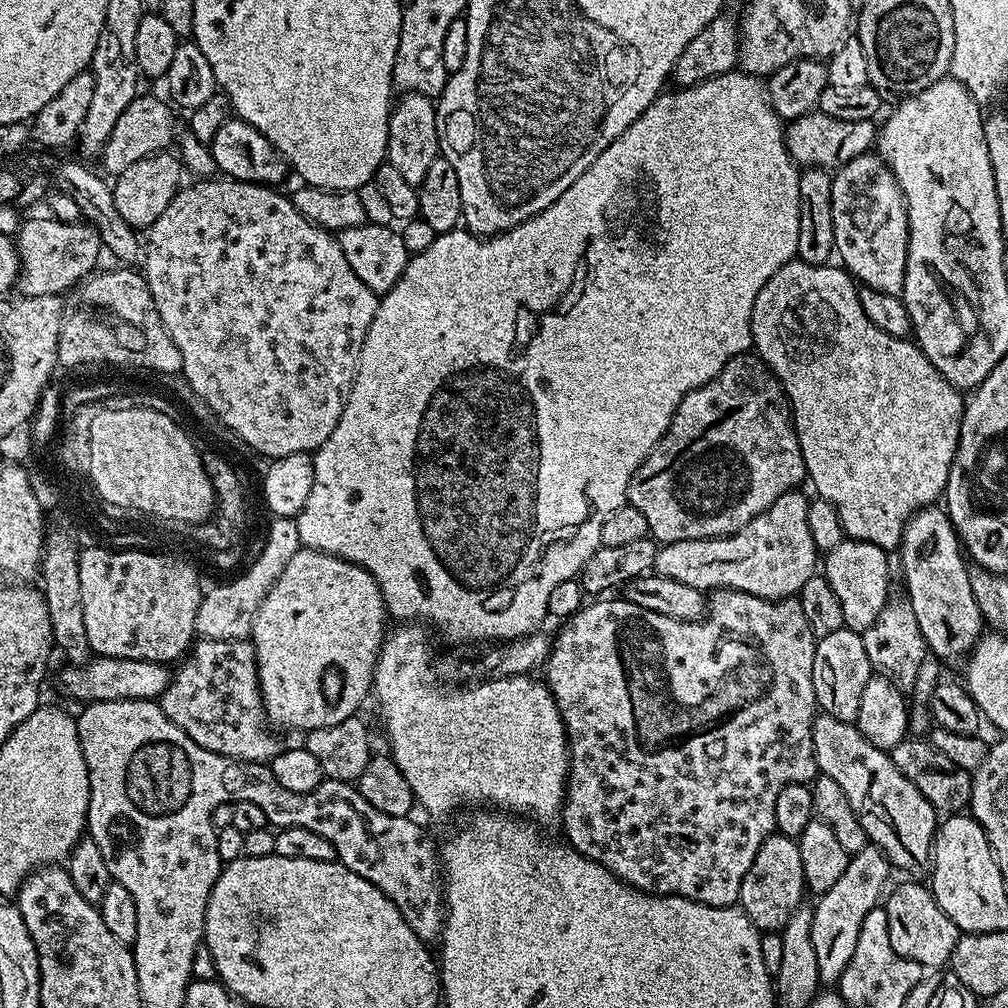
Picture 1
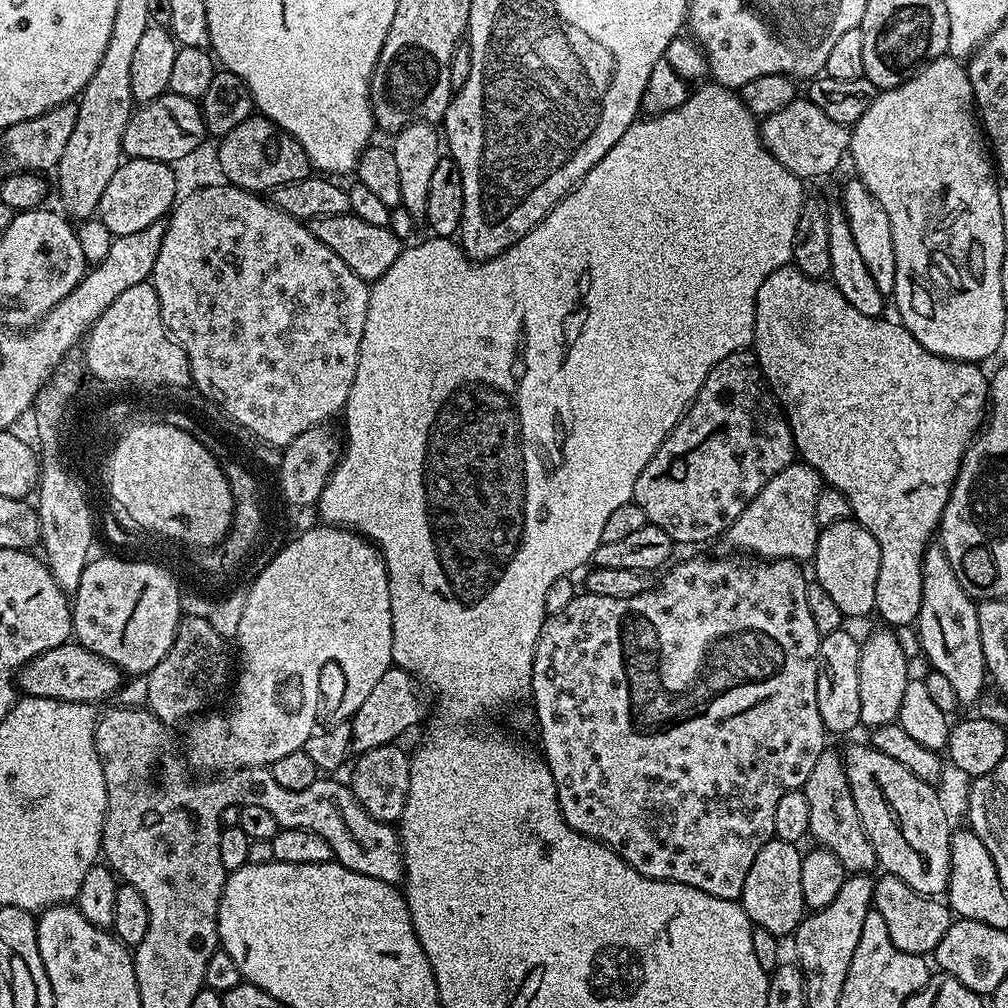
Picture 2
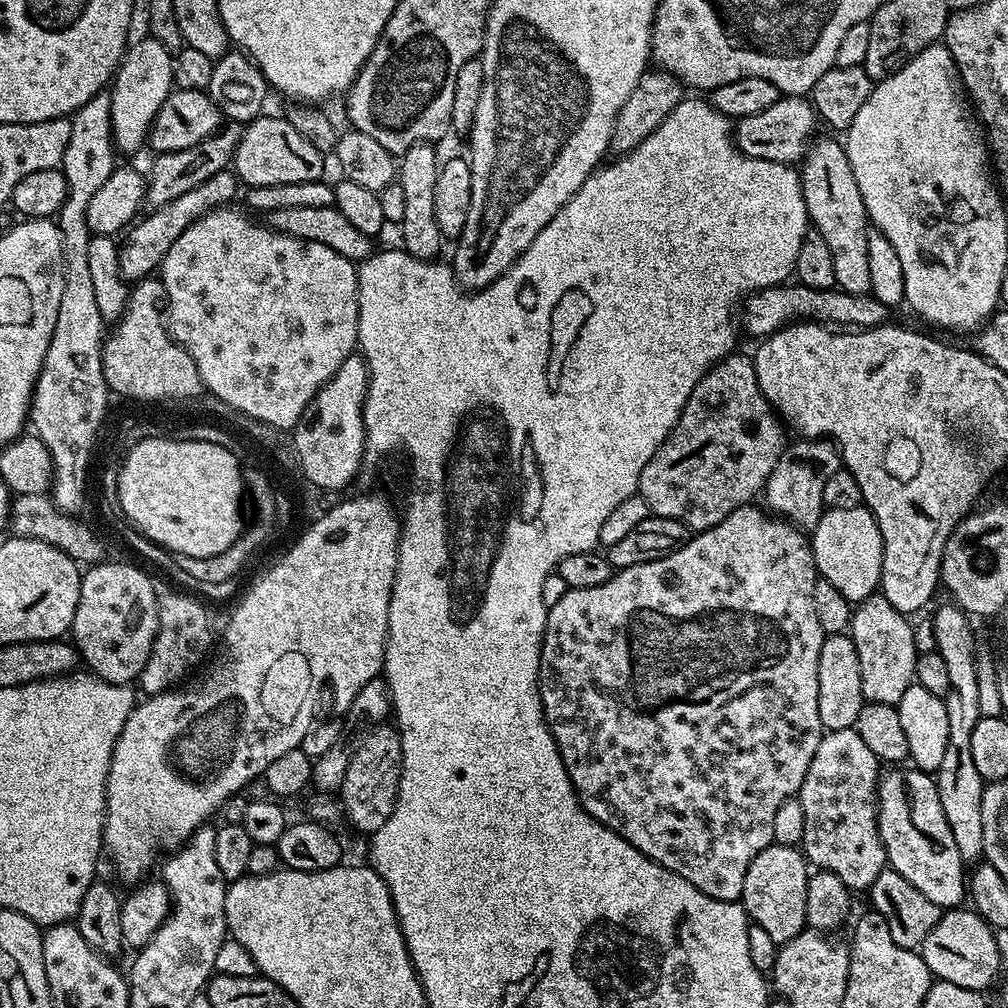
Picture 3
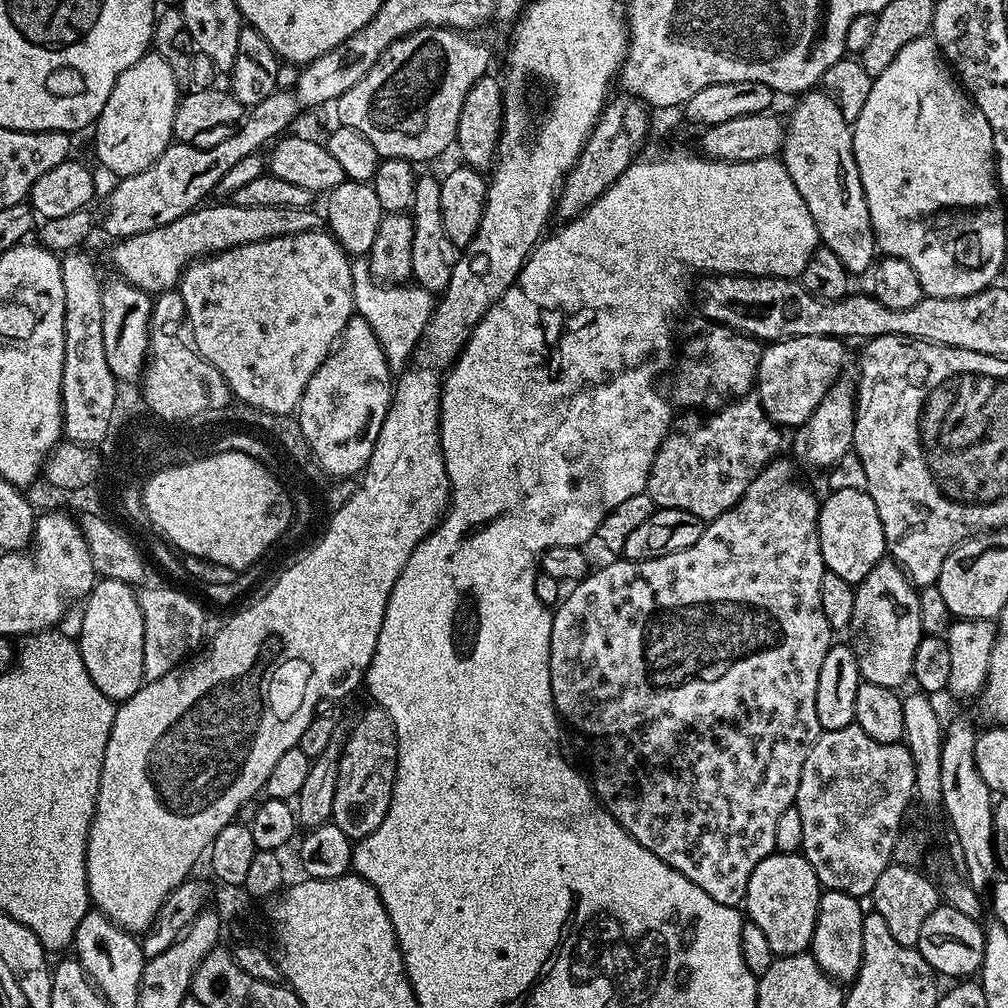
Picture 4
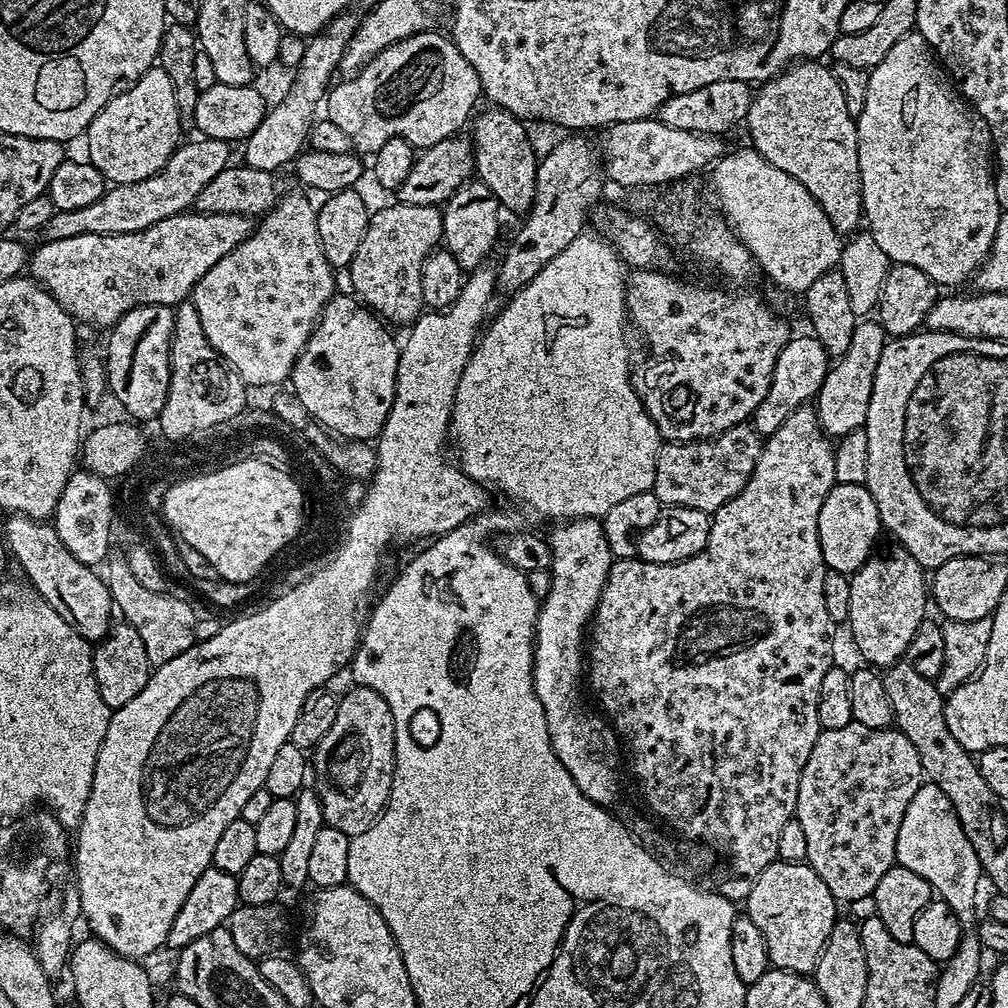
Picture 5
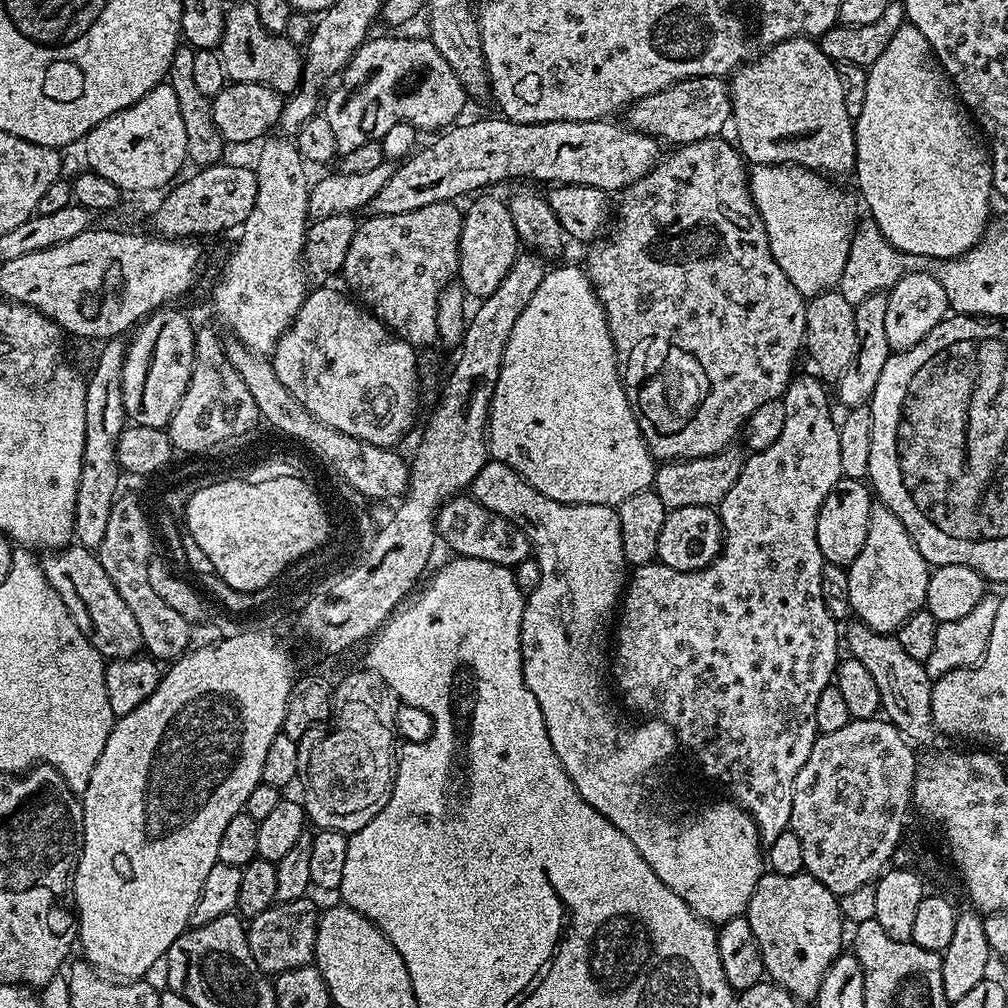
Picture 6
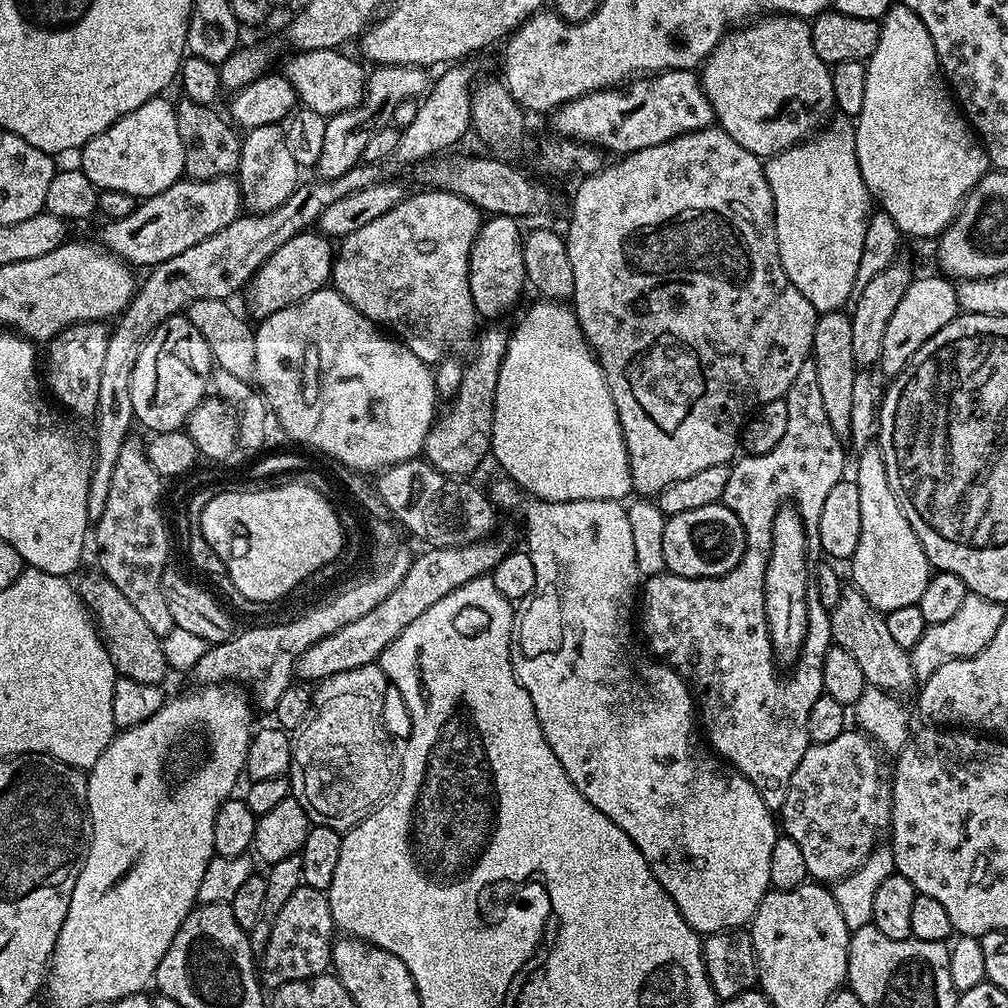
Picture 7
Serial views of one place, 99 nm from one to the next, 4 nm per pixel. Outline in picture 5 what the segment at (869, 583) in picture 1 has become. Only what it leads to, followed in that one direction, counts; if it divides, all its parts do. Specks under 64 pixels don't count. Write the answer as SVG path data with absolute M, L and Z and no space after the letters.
M836 483L830 494L826 494L822 510L818 510L818 538L825 565L833 572L851 574L858 571L869 556L873 555L879 536L882 536L882 525L878 506L868 487L862 484Z

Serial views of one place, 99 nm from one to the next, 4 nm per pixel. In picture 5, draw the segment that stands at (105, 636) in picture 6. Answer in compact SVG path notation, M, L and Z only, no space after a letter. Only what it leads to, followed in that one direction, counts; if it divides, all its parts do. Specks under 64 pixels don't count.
M15 514L7 517L4 524L3 543L8 545L8 551L20 563L22 571L28 575L33 584L35 595L45 600L50 607L58 610L66 622L74 626L74 630L89 642L99 642L108 635L110 621L114 616L112 595L108 589L105 577L100 576L91 564L78 562L66 546L62 546L62 538L58 538L55 527L43 520L32 520L29 516Z

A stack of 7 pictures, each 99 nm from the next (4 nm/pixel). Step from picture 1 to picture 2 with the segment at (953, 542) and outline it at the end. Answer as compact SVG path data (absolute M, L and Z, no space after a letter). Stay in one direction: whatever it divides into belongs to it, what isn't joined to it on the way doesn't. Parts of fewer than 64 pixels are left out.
M930 546L922 562L922 609L916 623L919 649L925 654L929 667L945 675L954 689L961 707L975 705L985 691L988 675L982 642L979 641L977 603L962 590L961 583L950 566L943 548Z

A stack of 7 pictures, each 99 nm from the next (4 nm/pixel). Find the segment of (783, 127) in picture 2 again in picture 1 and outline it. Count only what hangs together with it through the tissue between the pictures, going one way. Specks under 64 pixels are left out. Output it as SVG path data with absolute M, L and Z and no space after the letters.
M819 110L799 116L785 127L787 150L797 165L829 170L835 170L846 162L865 155L875 145L877 135L878 126L873 119L851 121L831 118Z

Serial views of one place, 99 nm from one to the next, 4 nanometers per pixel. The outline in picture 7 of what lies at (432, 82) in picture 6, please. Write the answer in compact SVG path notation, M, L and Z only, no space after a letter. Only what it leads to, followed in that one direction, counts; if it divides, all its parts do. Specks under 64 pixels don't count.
M386 64L376 66L366 76L366 99L359 108L349 112L339 112L326 119L326 139L322 145L322 158L318 158L316 168L326 180L333 180L346 174L354 165L361 163L361 156L371 136L382 127L380 116L391 117L394 106L403 100L420 98L429 91L430 77L423 67L411 64Z

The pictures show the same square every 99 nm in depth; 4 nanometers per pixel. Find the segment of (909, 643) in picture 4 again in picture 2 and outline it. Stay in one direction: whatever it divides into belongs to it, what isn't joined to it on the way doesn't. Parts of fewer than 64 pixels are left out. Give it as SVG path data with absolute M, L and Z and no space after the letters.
M882 630L872 633L867 639L864 638L859 654L859 702L861 703L860 723L863 727L873 728L878 725L895 723L898 719L900 704L904 699L904 690L910 679L908 673L908 657L903 652L897 635L890 630Z

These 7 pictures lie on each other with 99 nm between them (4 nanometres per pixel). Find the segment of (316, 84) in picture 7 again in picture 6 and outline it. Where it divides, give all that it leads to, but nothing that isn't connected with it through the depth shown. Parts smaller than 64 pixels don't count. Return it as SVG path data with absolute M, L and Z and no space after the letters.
M252 2L236 4L224 13L224 33L218 47L225 77L238 84L264 84L281 94L299 89L304 74L302 52L283 34L273 34L263 28Z

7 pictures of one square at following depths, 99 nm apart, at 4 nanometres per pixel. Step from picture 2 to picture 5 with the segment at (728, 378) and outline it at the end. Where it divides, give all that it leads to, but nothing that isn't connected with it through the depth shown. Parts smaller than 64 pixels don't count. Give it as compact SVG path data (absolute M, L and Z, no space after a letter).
M748 422L730 426L730 430L708 440L665 443L656 455L652 491L661 505L714 513L744 489L754 474L761 447L761 436Z

